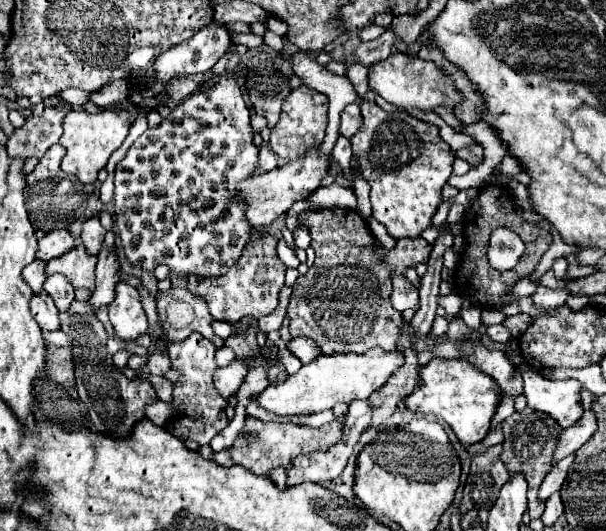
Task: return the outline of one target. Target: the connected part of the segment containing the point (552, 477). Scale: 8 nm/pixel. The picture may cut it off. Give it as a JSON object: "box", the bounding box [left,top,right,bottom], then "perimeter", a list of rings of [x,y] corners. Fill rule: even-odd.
{"box":[540,453,576,499],"perimeter":[[[574,453],[568,455],[568,457],[564,457],[564,459],[558,461],[558,463],[554,465],[554,469],[546,475],[546,481],[542,483],[542,491],[540,491],[540,497],[542,497],[542,499],[548,499],[552,493],[560,491],[564,479],[566,479],[566,473],[568,473],[568,469],[570,469],[570,465],[574,463],[574,457],[576,457]]]}

